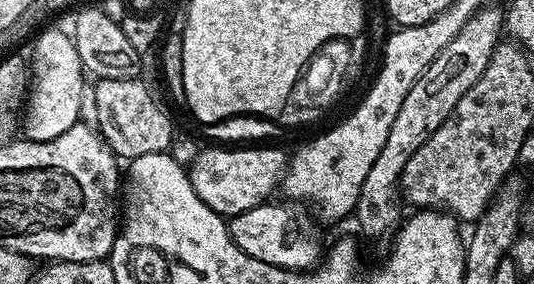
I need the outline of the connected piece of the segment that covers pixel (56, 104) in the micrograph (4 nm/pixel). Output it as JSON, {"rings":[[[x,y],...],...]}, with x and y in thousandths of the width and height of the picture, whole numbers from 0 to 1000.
{"rings":[[[107,99],[88,102],[62,155],[58,278],[43,366],[45,489],[88,500],[133,458],[133,444],[148,433],[150,363],[161,299],[163,268],[152,232],[148,176],[137,158],[135,123]]]}

